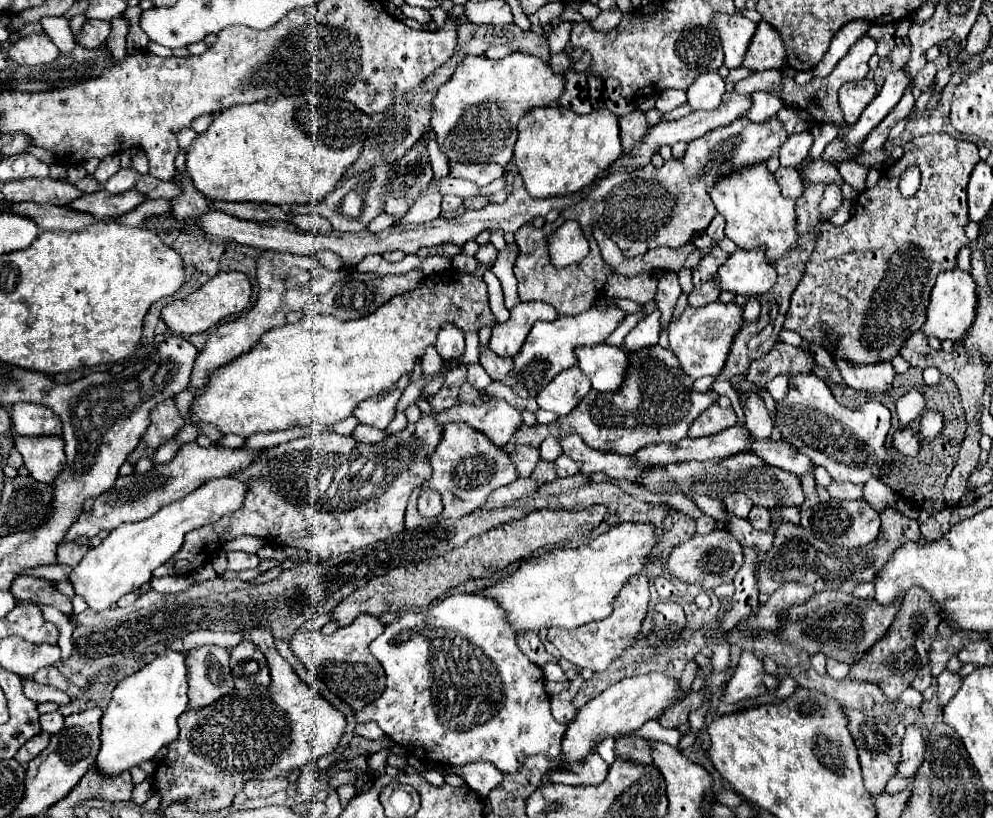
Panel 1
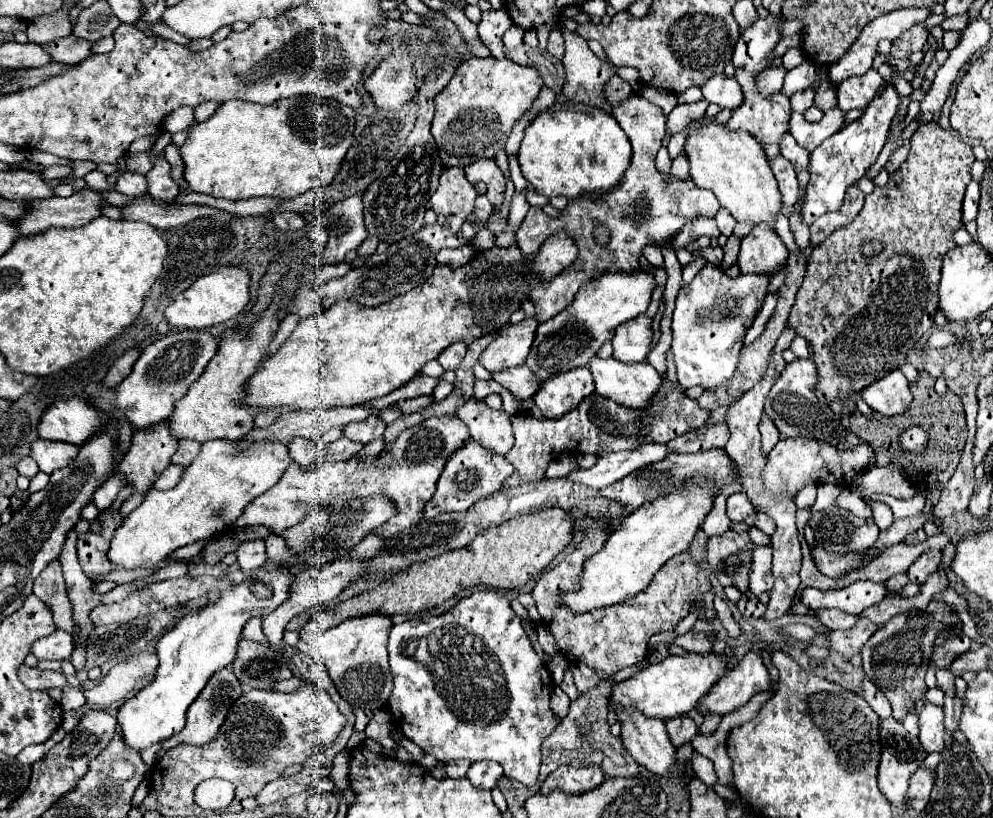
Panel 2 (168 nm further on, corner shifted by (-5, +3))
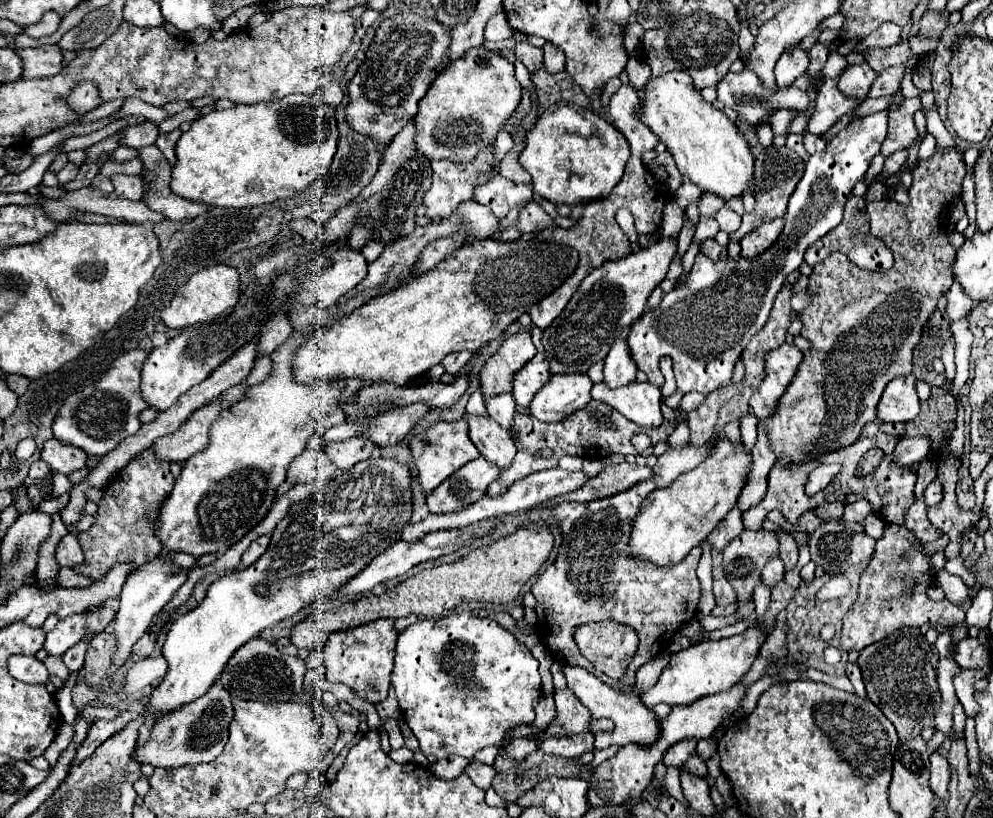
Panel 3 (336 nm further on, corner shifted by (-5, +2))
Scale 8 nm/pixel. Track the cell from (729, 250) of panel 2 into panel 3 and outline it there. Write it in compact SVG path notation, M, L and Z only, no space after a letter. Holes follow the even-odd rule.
M766 147L766 149L762 149L762 153L754 161L754 187L752 187L752 191L756 197L756 207L752 213L742 215L742 225L736 233L730 235L730 239L740 241L746 233L756 229L764 221L782 217L786 213L786 205L788 205L790 195L794 193L798 181L802 179L802 173L804 173L804 161L794 151L790 151L788 147Z

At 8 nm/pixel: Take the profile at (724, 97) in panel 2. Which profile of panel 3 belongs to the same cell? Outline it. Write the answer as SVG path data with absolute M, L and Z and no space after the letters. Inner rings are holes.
M744 69L742 73L728 73L720 83L718 83L718 99L726 105L732 107L734 111L738 111L746 121L750 121L752 127L756 127L760 123L760 119L772 115L778 109L794 109L794 111L804 111L808 107L808 93L798 89L796 85L786 85L786 87L778 87L776 91L770 91L764 87L764 83L760 81L760 77L750 71Z

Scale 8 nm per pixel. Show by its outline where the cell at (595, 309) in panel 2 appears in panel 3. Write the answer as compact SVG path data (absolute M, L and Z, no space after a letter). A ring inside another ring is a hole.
M662 237L638 253L630 253L618 261L608 261L592 271L572 295L562 315L554 319L542 335L552 373L586 373L596 361L602 361L612 343L642 315L650 293L666 277L676 253L678 239Z

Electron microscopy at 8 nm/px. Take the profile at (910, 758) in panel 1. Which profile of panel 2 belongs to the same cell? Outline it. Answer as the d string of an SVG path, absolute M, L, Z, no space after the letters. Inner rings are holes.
M926 702L918 714L918 724L920 724L918 740L928 754L940 752L944 748L944 722L942 720L944 720L942 708L930 702Z

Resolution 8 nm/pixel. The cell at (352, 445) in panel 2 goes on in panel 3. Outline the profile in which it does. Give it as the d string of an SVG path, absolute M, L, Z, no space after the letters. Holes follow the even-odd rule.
M304 449L304 453L298 455L286 471L286 481L292 487L308 481L330 481L332 477L334 477L332 463L324 459L322 451L310 451L310 449Z

